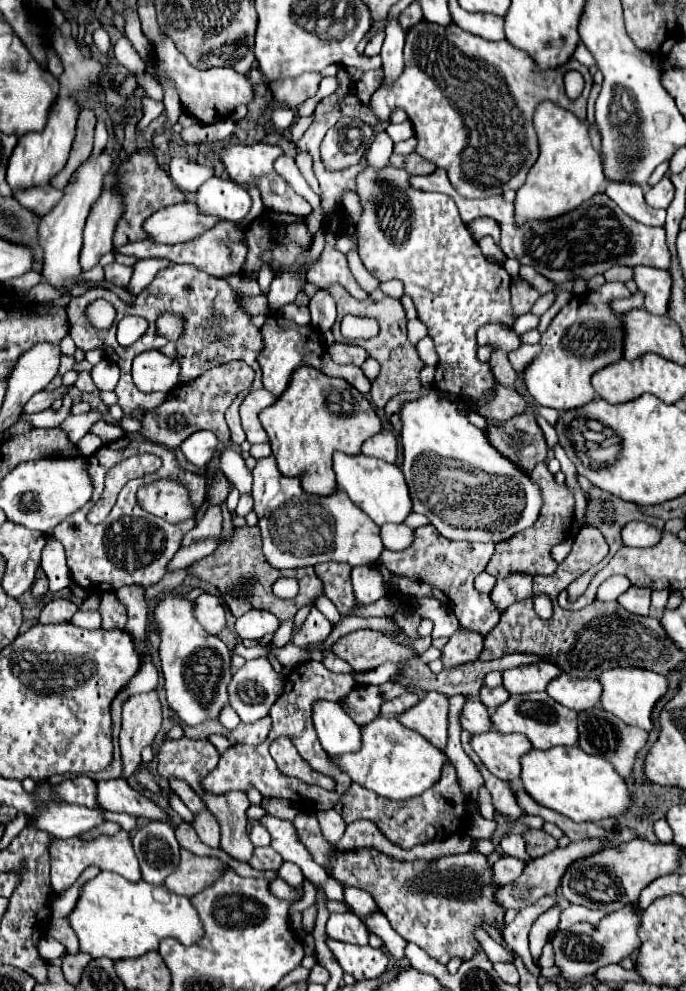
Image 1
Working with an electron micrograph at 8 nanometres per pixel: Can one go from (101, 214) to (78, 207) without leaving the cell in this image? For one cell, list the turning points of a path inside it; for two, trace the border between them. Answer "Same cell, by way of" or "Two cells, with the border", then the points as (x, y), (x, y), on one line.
Two cells, with the border (82, 272), (80, 251), (83, 243), (84, 227), (90, 211), (93, 209), (94, 203), (99, 199), (102, 191)

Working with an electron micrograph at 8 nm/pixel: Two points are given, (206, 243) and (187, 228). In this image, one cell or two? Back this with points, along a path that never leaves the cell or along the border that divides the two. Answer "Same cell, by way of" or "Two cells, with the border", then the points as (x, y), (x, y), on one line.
Two cells, with the border (147, 240), (166, 245), (188, 242), (198, 238), (201, 234), (204, 234), (204, 231), (210, 230), (218, 223), (224, 221)

